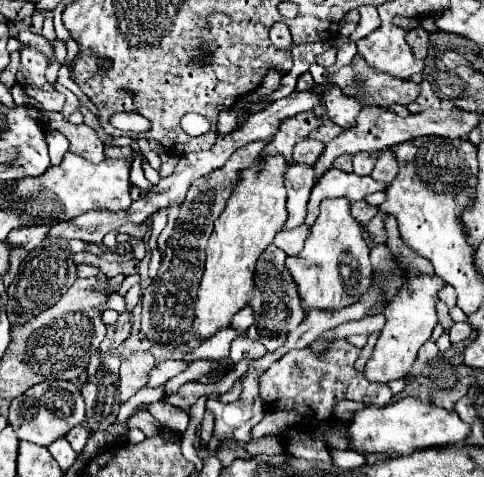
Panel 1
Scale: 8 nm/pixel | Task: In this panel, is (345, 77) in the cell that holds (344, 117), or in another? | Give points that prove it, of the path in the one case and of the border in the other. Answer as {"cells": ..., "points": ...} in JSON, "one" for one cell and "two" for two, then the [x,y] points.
{"cells":"two","points":[[330,87],[339,88],[345,95],[353,96],[353,99],[358,99],[363,105]]}

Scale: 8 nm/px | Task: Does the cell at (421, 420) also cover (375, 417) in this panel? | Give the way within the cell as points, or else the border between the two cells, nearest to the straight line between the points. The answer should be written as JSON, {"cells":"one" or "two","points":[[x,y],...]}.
{"cells":"one","points":[[398,415]]}

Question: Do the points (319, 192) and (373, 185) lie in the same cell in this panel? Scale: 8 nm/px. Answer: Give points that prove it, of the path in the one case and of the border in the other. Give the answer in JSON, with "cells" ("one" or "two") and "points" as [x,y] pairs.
{"cells":"one","points":[[356,183],[366,181]]}

